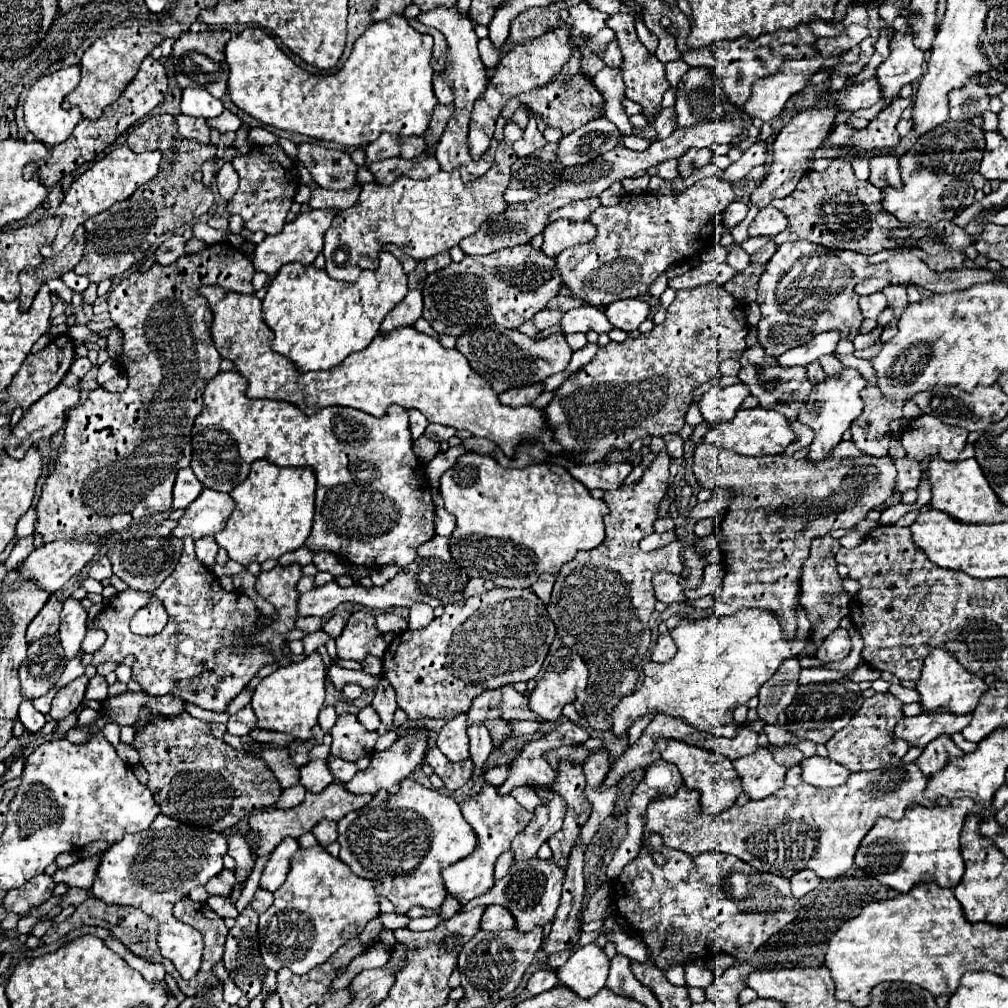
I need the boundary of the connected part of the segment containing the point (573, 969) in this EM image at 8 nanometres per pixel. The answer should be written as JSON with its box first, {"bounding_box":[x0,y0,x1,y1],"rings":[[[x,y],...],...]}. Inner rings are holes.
{"bounding_box":[557,943,609,999],"rings":[[[589,943],[577,949],[569,961],[557,969],[559,985],[571,989],[577,997],[589,999],[603,989],[605,977],[609,971],[609,959],[603,949],[595,943]]]}

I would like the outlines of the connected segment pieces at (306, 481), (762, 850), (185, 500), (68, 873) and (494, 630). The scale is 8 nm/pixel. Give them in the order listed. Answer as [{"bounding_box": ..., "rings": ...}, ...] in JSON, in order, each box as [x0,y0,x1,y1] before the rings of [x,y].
[{"bounding_box":[215,459,315,565],"rings":[[[265,459],[255,461],[249,477],[231,491],[231,497],[235,499],[235,511],[227,527],[215,535],[215,541],[227,551],[229,559],[241,565],[279,559],[299,549],[311,533],[315,473],[309,467],[279,467]]]},{"bounding_box":[641,763,929,879],"rings":[[[899,763],[899,765],[889,765],[877,771],[853,773],[845,785],[835,787],[835,789],[817,789],[809,783],[801,783],[797,787],[785,787],[777,791],[773,797],[765,797],[761,801],[749,801],[743,807],[731,807],[719,817],[701,815],[699,813],[699,793],[689,791],[685,785],[681,785],[675,795],[659,795],[649,803],[641,845],[647,847],[649,835],[659,833],[665,847],[683,851],[693,857],[705,851],[721,851],[721,853],[731,853],[743,859],[757,871],[767,871],[767,873],[781,875],[781,877],[793,877],[795,873],[803,869],[811,869],[823,879],[835,879],[853,867],[857,847],[861,845],[869,829],[875,825],[877,817],[901,819],[901,813],[909,809],[911,805],[917,805],[917,803],[929,805],[929,801],[923,797],[927,781],[929,779],[917,769],[915,763],[909,763],[909,765]]]},{"bounding_box":[173,467,203,509],"rings":[[[189,467],[179,471],[173,489],[173,509],[185,509],[189,503],[193,503],[193,499],[199,497],[201,491],[203,491],[201,481],[193,475]]]},{"bounding_box":[53,855,101,889],"rings":[[[101,855],[95,857],[87,857],[81,859],[77,863],[73,863],[67,869],[57,869],[57,873],[53,875],[55,883],[63,883],[67,887],[79,887],[79,889],[91,889],[91,883],[95,879],[97,873],[97,865],[101,861]]]},{"bounding_box":[381,587,555,721],"rings":[[[499,587],[499,589],[493,589],[493,591],[483,593],[483,595],[467,597],[461,603],[447,605],[445,613],[441,617],[433,619],[427,627],[423,627],[419,631],[403,631],[403,633],[395,635],[395,639],[391,641],[391,645],[387,647],[387,651],[383,655],[383,673],[381,673],[381,677],[385,677],[389,681],[389,685],[395,689],[395,693],[397,693],[397,707],[403,709],[409,715],[411,721],[419,721],[419,719],[451,719],[457,713],[467,713],[471,701],[475,697],[479,697],[483,691],[487,691],[487,689],[497,689],[497,687],[507,685],[507,683],[533,679],[539,673],[539,669],[541,669],[541,665],[543,665],[543,661],[547,657],[547,651],[551,647],[553,637],[555,637],[555,625],[553,625],[551,617],[545,613],[543,601],[531,589],[503,589],[503,587]]]}]

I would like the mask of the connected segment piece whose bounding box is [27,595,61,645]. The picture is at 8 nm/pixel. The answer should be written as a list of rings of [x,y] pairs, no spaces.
[[[55,595],[47,601],[45,609],[31,621],[27,629],[27,645],[33,641],[45,637],[45,635],[55,635],[59,631],[59,613],[61,613],[61,603],[55,599]]]

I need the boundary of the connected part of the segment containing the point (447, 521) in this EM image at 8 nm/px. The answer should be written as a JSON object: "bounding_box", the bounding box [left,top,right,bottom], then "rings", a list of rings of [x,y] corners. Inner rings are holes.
{"bounding_box":[435,507,455,535],"rings":[[[437,507],[435,513],[435,533],[437,535],[451,535],[455,529],[455,517],[447,513],[443,507]]]}

